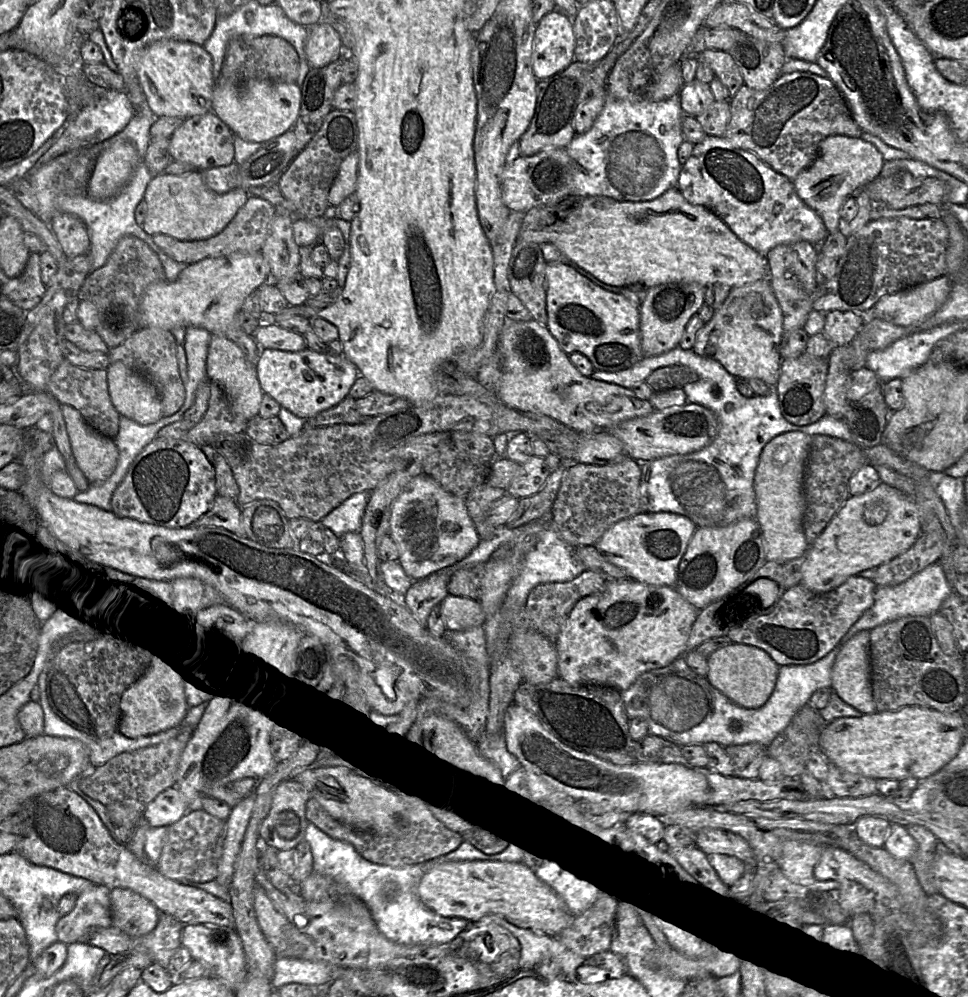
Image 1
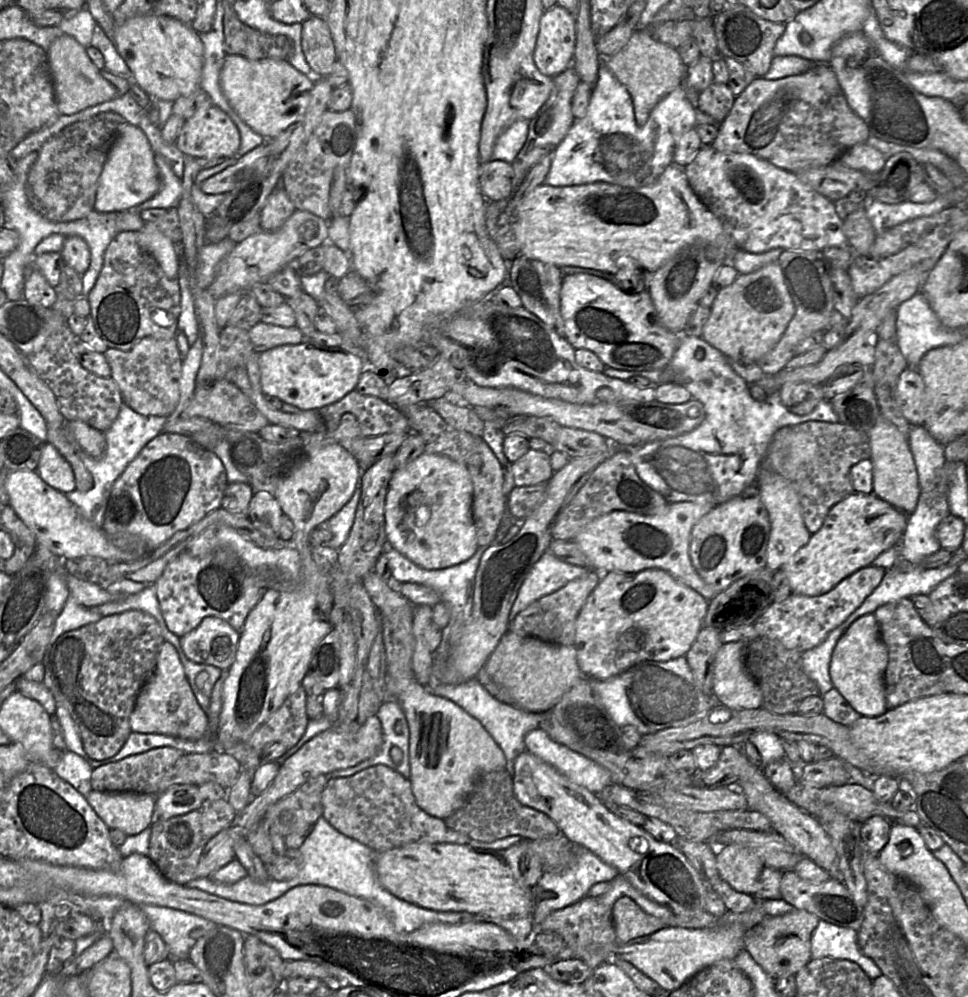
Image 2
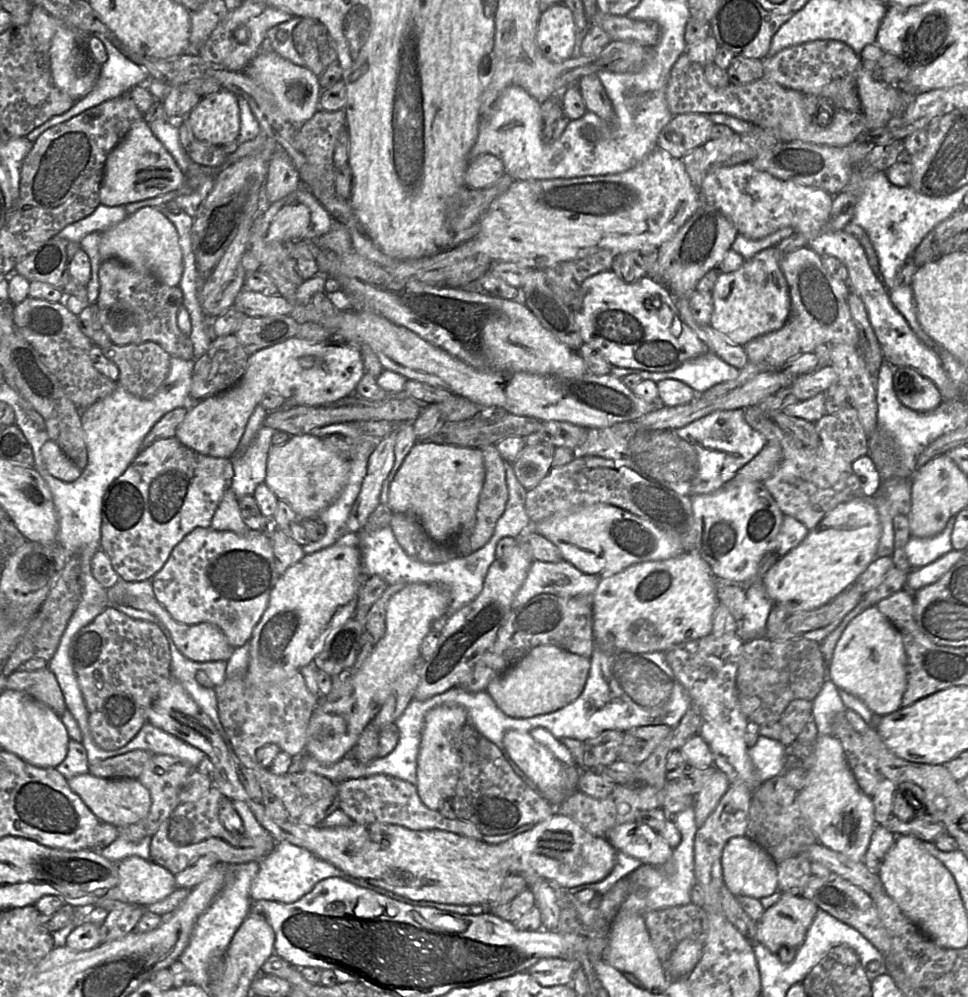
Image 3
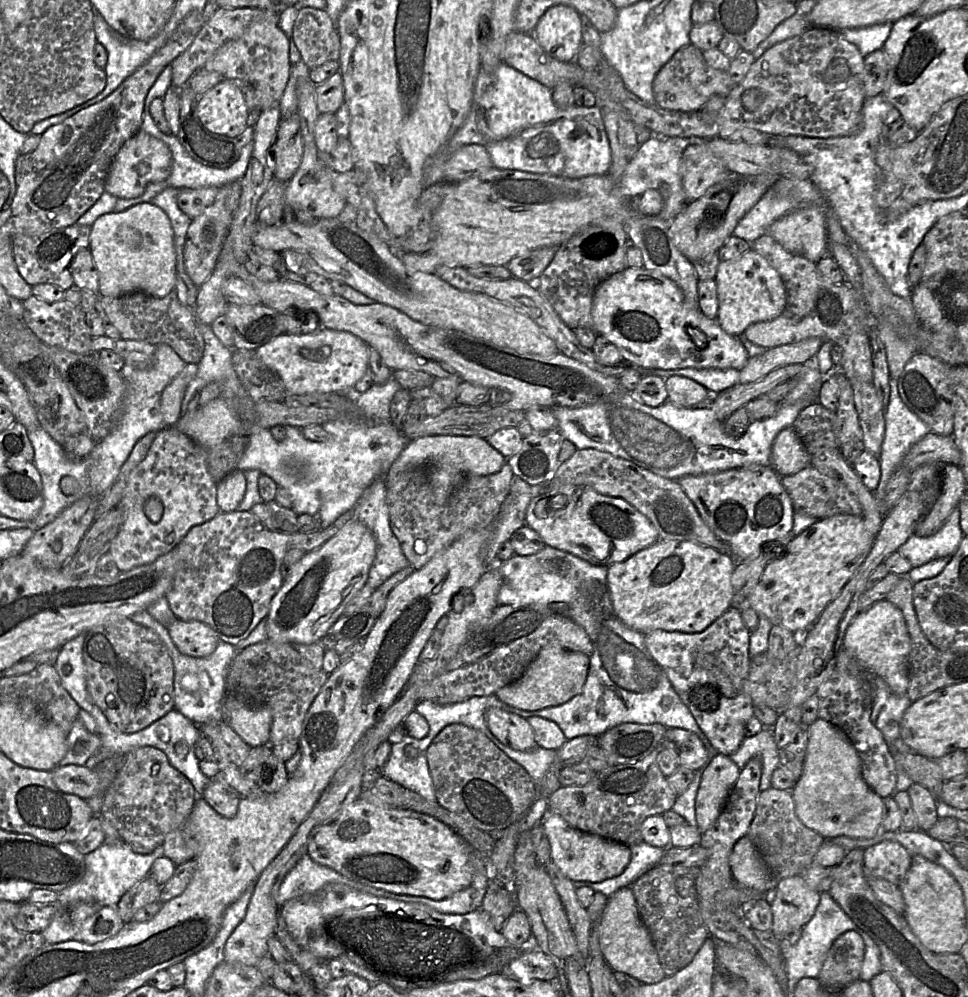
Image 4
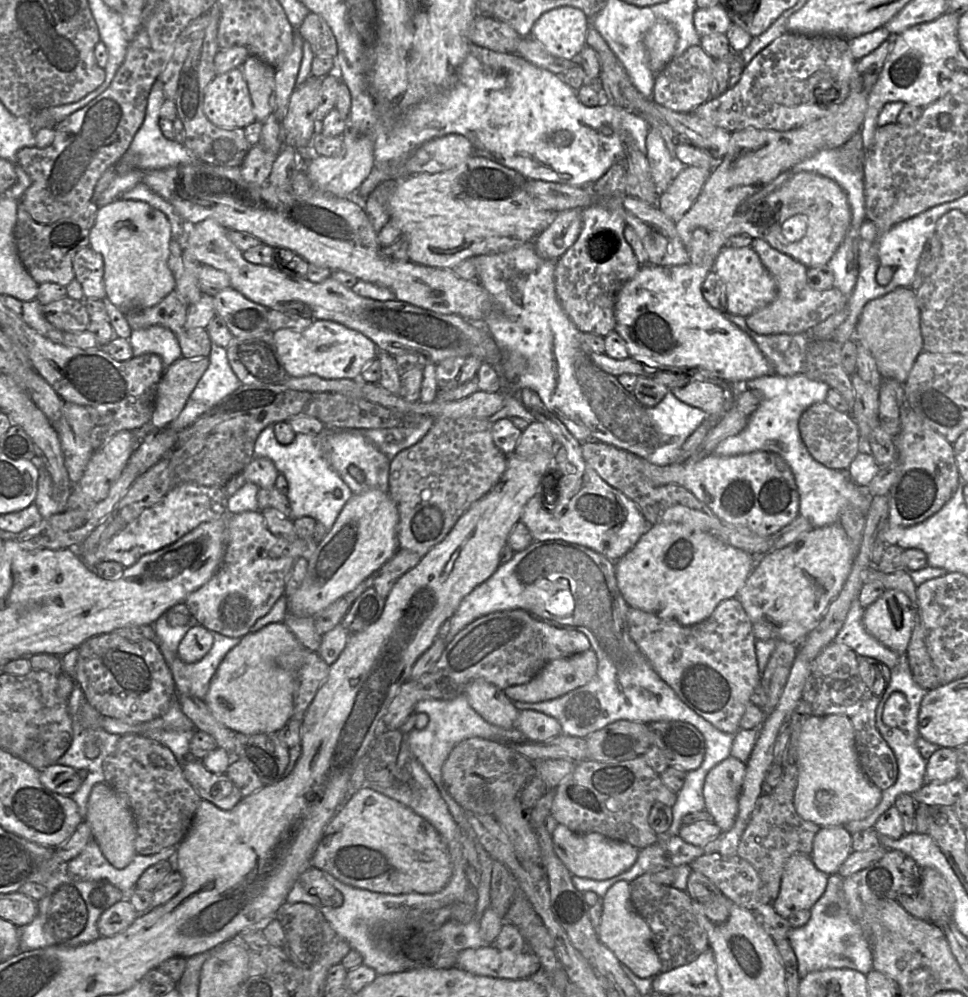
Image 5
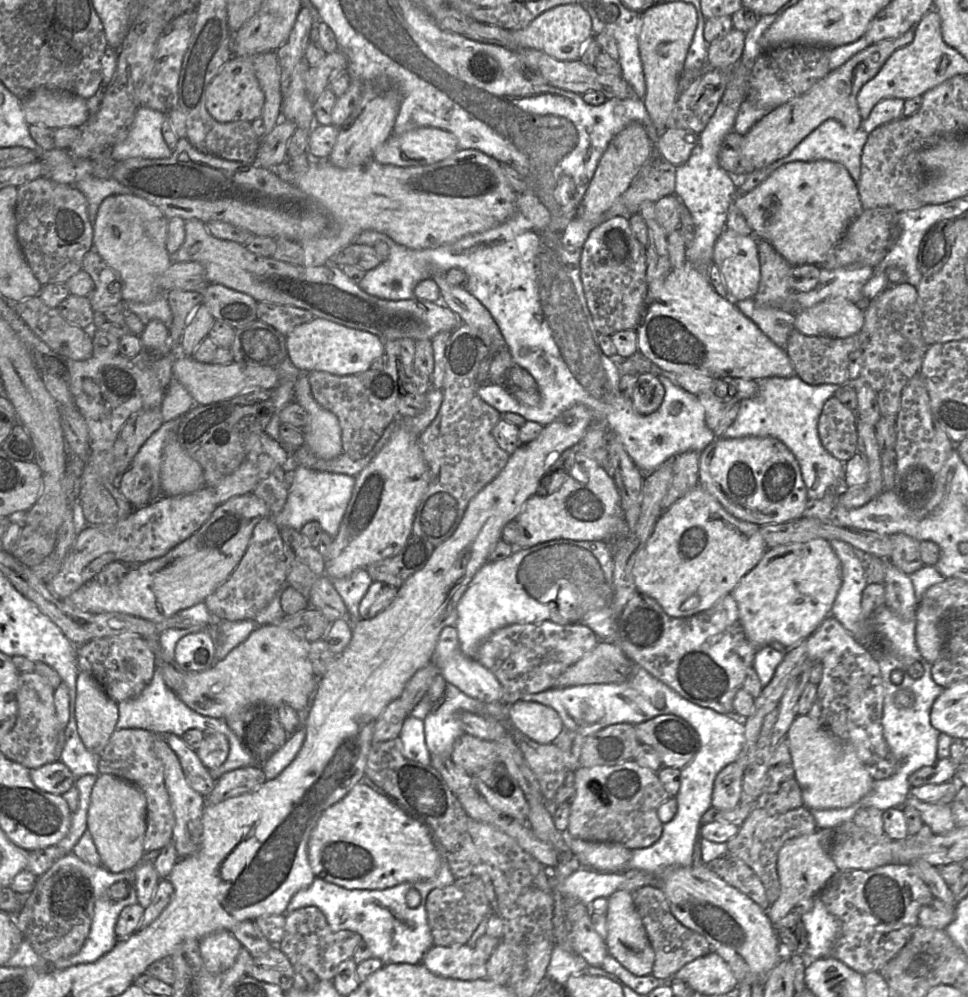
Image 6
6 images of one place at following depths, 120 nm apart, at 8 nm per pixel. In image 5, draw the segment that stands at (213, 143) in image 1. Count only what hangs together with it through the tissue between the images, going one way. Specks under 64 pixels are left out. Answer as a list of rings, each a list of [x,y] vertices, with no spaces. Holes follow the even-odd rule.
[[[240,68],[216,75],[203,99],[208,120],[222,129],[244,128],[256,120],[247,82]]]

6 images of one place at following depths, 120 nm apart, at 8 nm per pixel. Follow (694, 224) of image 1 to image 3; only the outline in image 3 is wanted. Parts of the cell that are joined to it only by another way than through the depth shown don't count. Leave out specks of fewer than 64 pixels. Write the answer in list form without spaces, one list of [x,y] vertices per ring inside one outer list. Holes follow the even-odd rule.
[[[657,146],[633,168],[618,174],[514,180],[509,189],[497,197],[484,213],[480,220],[480,232],[474,239],[477,251],[493,262],[512,262],[537,270],[580,259],[600,249],[607,249],[614,256],[630,251],[644,255],[657,252],[696,212],[702,202],[700,192],[692,184],[683,161]]]

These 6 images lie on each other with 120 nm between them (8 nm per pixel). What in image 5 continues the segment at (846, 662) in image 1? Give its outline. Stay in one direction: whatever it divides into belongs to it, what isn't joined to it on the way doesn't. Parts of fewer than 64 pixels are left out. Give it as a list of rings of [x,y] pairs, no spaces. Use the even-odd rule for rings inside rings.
[[[888,590],[865,608],[863,624],[866,630],[890,649],[906,654],[914,628],[913,605],[900,590]]]

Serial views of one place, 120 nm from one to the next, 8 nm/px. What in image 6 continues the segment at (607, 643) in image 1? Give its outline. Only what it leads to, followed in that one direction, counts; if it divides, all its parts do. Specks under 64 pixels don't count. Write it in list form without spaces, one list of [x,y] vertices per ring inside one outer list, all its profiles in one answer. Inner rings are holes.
[[[698,485],[684,497],[674,503],[668,510],[665,510],[657,520],[654,530],[649,537],[645,548],[640,552],[635,562],[633,568],[634,584],[636,591],[656,600],[668,616],[673,618],[690,617],[710,609],[722,597],[731,594],[741,579],[760,562],[767,550],[767,544],[760,533],[760,525],[735,518],[722,507],[722,505],[714,496],[709,494],[703,487]]]

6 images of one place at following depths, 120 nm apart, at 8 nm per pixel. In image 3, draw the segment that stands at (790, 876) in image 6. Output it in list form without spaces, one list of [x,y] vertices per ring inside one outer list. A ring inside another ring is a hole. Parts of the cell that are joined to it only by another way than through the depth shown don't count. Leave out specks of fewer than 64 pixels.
[[[780,892],[780,899],[765,909],[762,917],[756,921],[756,933],[753,941],[764,945],[775,954],[778,954],[780,948],[786,945],[798,948],[804,941],[817,910],[816,904],[802,895]]]

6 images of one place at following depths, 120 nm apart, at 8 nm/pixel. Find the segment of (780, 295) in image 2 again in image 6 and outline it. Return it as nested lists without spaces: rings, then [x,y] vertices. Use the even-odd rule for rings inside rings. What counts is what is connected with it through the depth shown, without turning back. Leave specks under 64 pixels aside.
[[[725,228],[715,242],[713,263],[718,267],[726,291],[737,300],[753,298],[761,273],[754,235],[740,235]]]

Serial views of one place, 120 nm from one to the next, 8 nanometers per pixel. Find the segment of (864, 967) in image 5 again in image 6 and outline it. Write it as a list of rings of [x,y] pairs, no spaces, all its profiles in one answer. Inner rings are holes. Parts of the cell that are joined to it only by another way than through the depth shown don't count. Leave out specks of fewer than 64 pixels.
[[[815,896],[813,908],[801,916],[807,932],[808,945],[801,958],[805,969],[813,962],[830,956],[840,932],[840,921]]]

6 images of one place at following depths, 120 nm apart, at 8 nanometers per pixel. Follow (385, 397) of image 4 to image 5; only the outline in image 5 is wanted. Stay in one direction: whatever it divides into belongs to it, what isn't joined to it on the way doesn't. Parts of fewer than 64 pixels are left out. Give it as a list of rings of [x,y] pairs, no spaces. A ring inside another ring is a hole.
[[[426,416],[413,425],[367,429],[362,433],[366,439],[392,460],[401,451],[418,443],[428,433],[434,420],[432,417]],[[269,425],[265,429],[263,429],[262,432],[259,434],[259,436],[255,442],[255,446],[254,446],[254,458],[265,457],[265,458],[270,459],[274,463],[278,472],[280,474],[283,474],[288,481],[288,491],[287,491],[286,495],[287,495],[288,500],[289,500],[290,505],[291,505],[290,520],[292,522],[294,522],[294,520],[296,520],[300,517],[309,516],[309,517],[314,518],[316,521],[322,523],[325,526],[325,528],[327,529],[327,531],[332,529],[332,527],[333,527],[334,523],[336,522],[336,520],[337,520],[340,512],[342,511],[343,507],[346,505],[346,503],[350,500],[350,498],[353,495],[349,486],[342,480],[340,475],[332,468],[332,466],[330,465],[330,463],[326,457],[326,439],[328,437],[328,435],[334,431],[339,431],[339,430],[325,429],[324,428],[324,430],[322,432],[320,432],[319,434],[316,434],[316,435],[296,434],[295,439],[293,440],[292,443],[290,443],[288,445],[282,445],[277,441],[277,439],[275,437],[274,425]]]

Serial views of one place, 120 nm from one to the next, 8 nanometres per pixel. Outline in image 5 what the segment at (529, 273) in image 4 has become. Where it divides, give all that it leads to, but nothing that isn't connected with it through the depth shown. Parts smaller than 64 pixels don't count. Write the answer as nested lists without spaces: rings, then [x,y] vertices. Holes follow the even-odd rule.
[[[583,208],[558,213],[554,221],[534,239],[539,257],[558,260],[577,240],[582,228]]]

